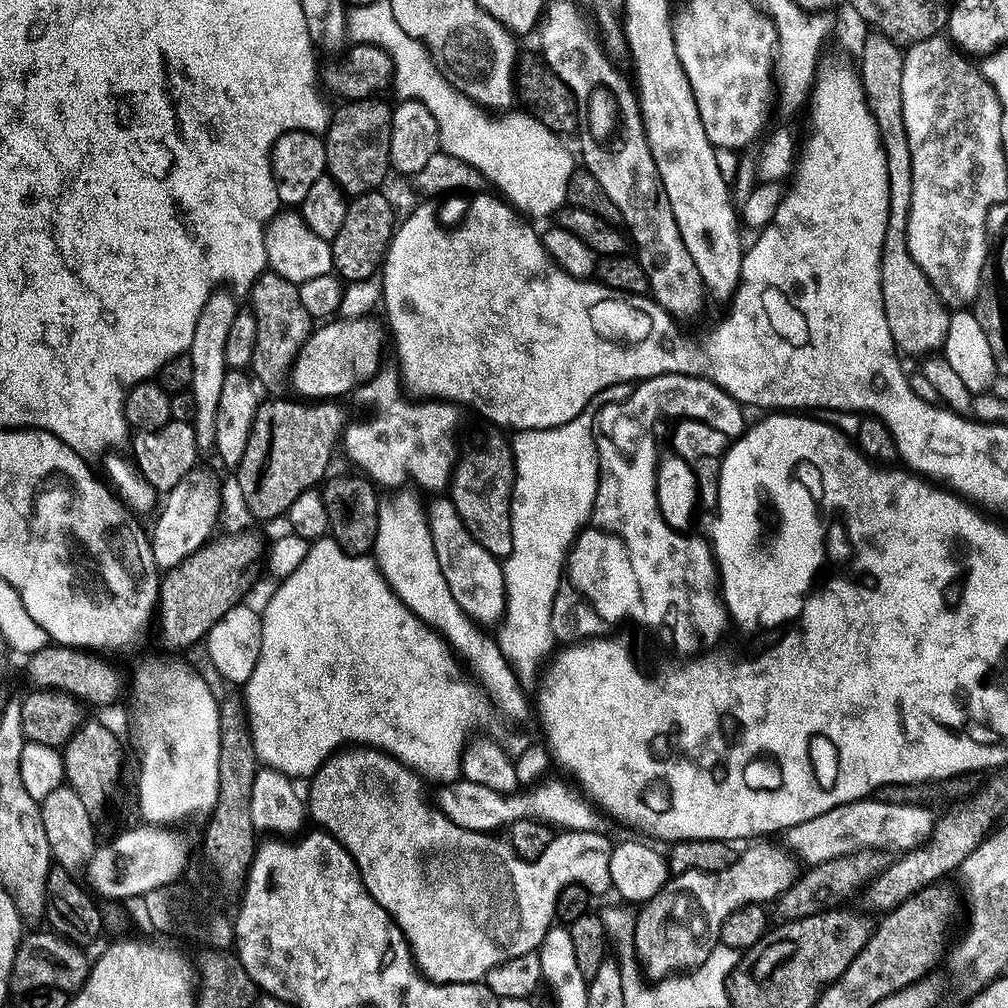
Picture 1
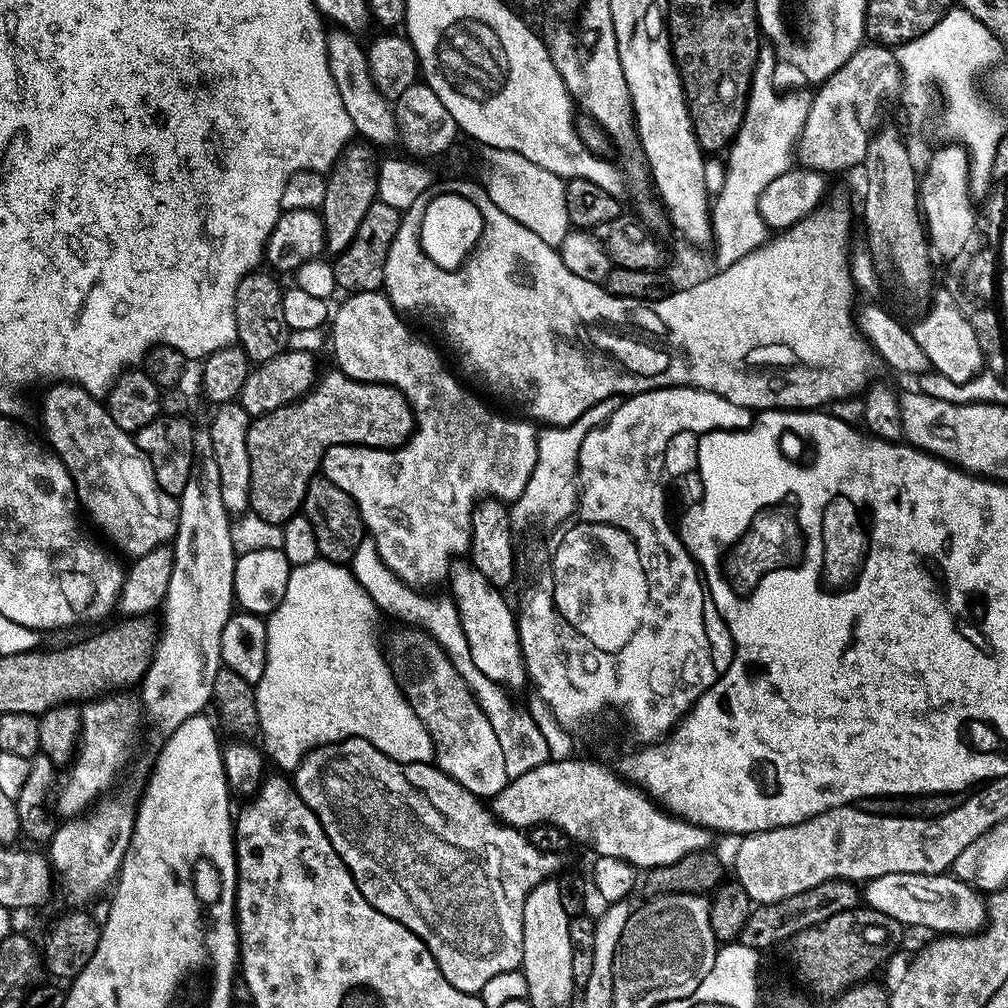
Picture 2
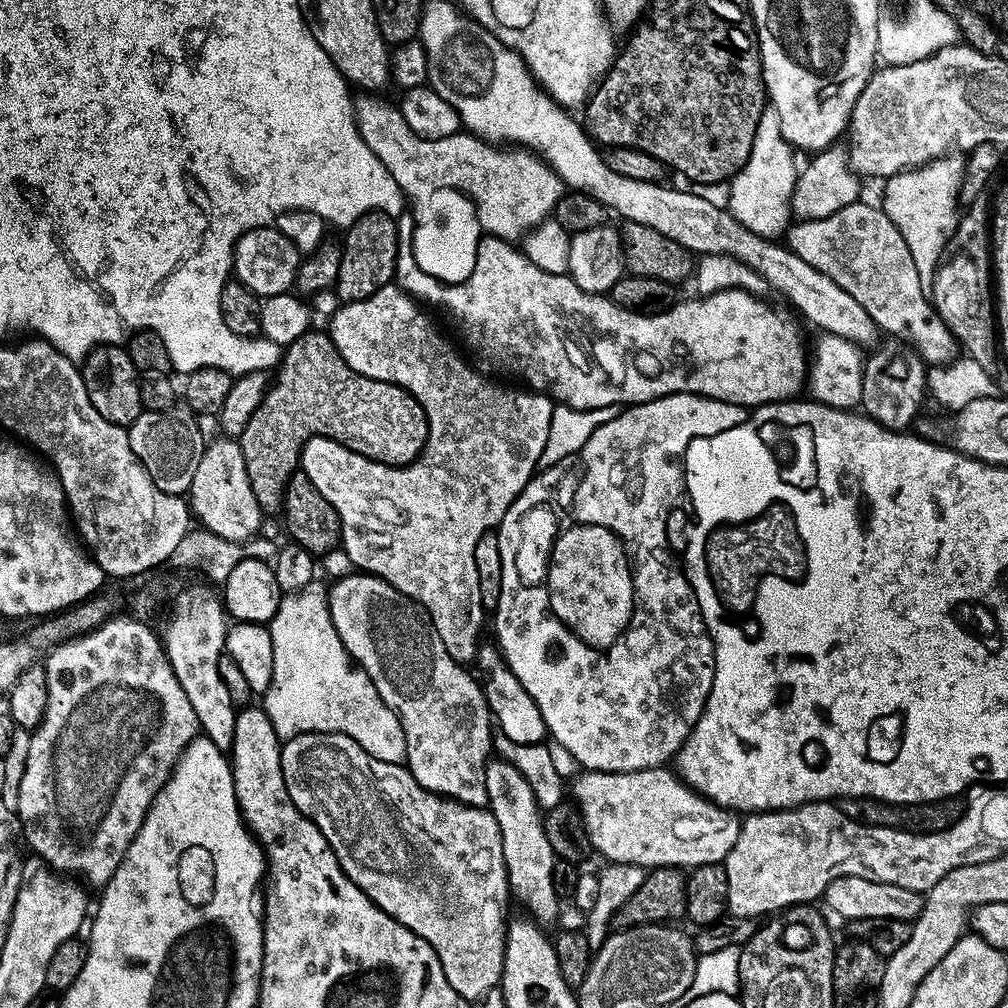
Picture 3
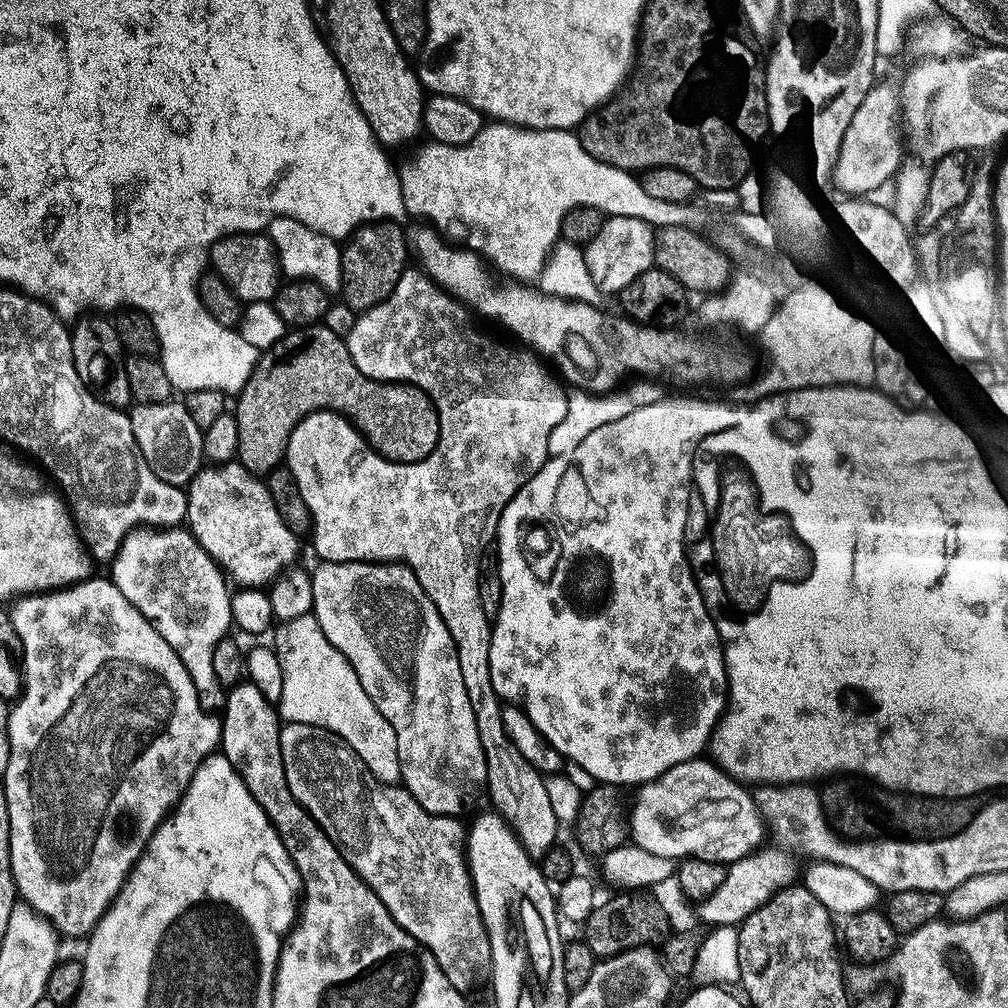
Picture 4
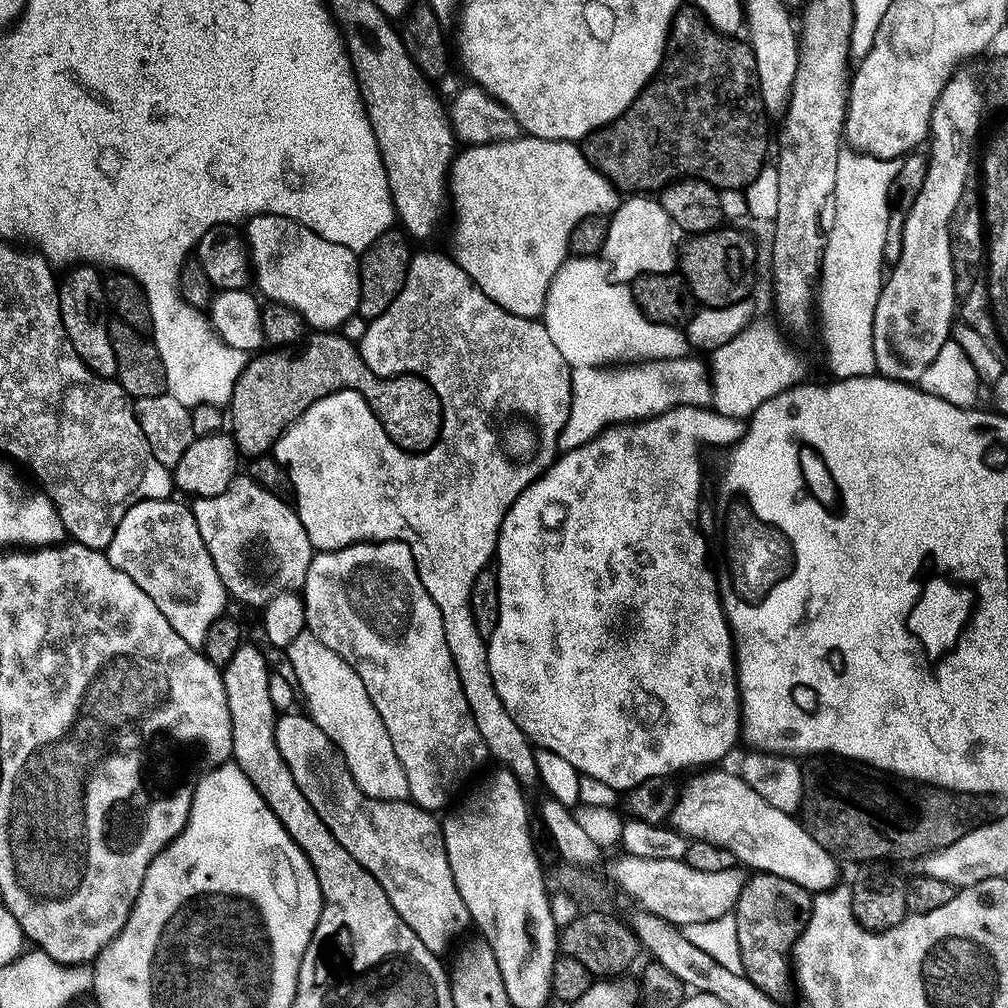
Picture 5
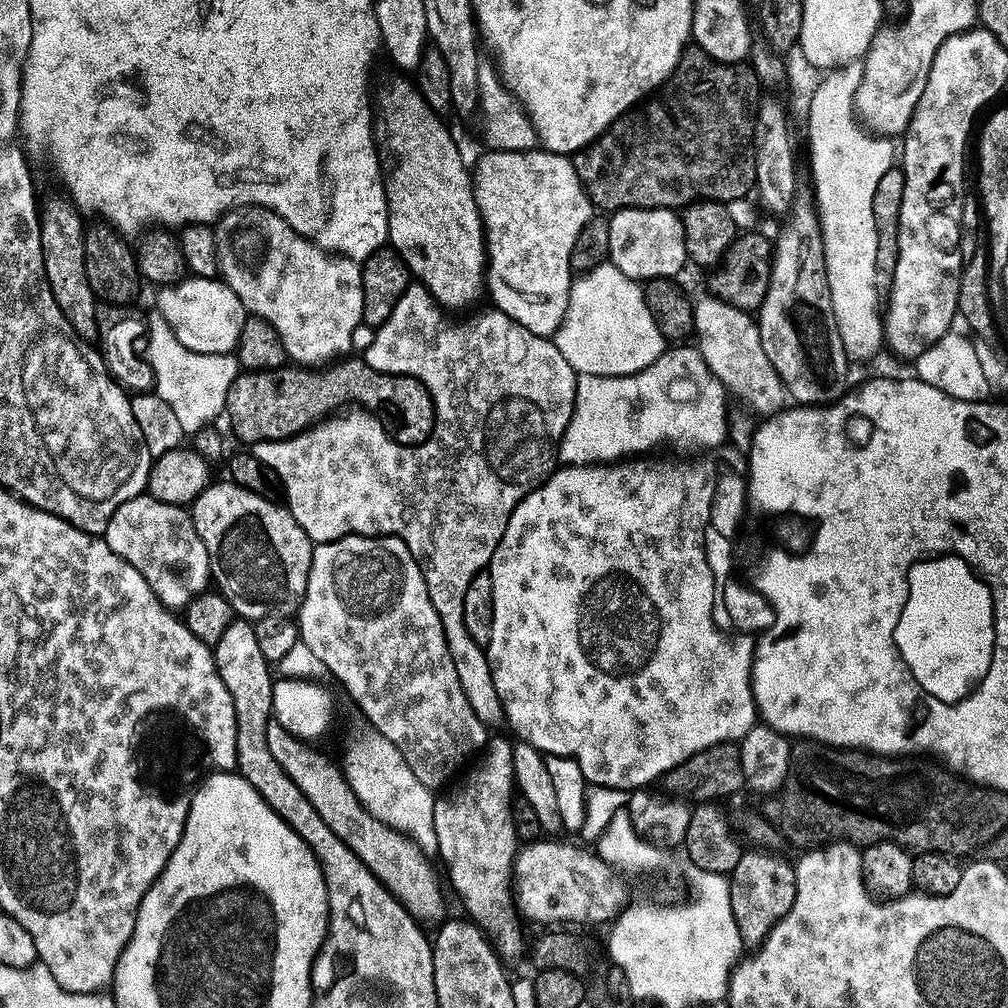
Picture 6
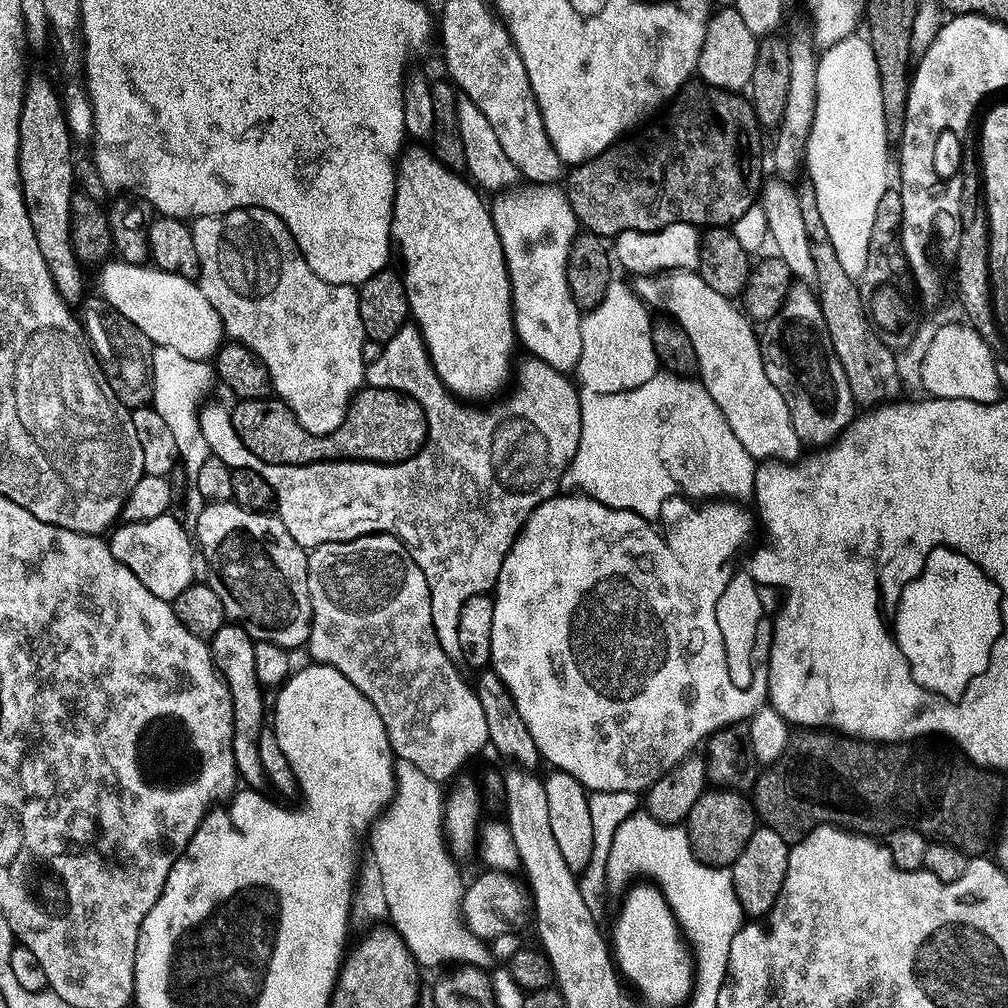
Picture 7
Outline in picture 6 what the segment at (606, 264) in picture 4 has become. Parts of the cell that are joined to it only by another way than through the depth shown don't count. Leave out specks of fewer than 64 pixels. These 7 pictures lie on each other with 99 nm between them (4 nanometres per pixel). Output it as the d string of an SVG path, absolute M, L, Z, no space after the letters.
M623 208L620 212L611 213L608 220L610 226L610 250L608 260L622 270L631 280L647 282L661 278L679 277L684 264L689 263L684 241L684 228L681 217L671 208Z

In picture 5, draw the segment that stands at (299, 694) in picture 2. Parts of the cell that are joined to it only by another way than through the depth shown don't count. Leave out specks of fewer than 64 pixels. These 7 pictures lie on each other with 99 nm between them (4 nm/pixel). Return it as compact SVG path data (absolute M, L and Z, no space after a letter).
M310 631L298 634L294 642L286 649L286 656L292 663L292 672L300 683L300 692L304 695L307 715L313 722L336 744L337 750L346 758L346 766L356 777L356 785L370 798L375 800L408 800L408 783L406 770L398 762L398 754L394 754L394 742L390 742L390 734L378 714L374 710L374 702L370 702L370 694L366 694L366 686L362 686L362 678L344 661L341 656L334 654L330 646L322 646L322 642Z

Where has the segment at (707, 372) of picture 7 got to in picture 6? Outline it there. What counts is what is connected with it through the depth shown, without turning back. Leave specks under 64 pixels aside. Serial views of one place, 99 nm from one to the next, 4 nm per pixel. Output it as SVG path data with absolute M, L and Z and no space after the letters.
M711 294L705 296L705 300L697 299L694 304L694 336L700 339L700 353L713 376L724 383L725 389L732 391L733 388L738 395L752 400L753 406L763 414L779 413L785 407L786 393L774 366L770 366L766 358L766 350L762 350L759 323L742 309L717 300Z

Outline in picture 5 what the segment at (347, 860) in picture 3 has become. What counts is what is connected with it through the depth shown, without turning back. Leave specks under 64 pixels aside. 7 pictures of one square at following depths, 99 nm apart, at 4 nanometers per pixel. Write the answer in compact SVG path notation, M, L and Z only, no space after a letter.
M288 712L284 716L283 713L276 722L276 741L286 766L290 766L290 774L294 774L294 782L298 782L298 790L306 794L310 806L314 806L318 818L326 822L330 834L346 846L346 854L354 857L377 880L382 890L386 890L390 906L394 906L402 922L422 938L422 946L437 954L444 954L448 947L451 949L457 943L456 936L465 935L464 927L469 927L470 917L450 870L441 821L435 820L429 809L419 808L408 800L375 800L367 796L356 785L356 777L346 766L346 758L337 750L336 744L322 734L320 727L307 714L299 716L296 712Z

